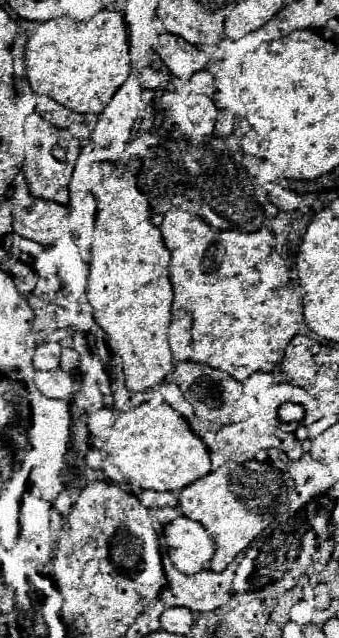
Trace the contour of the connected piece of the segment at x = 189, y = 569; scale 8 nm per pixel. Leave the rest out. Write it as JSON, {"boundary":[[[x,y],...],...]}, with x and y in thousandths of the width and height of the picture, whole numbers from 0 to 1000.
{"boundary":[[[531,807],[490,823],[490,851],[496,870],[525,882],[531,898],[584,898],[619,889],[637,861],[614,829],[549,807]]]}

